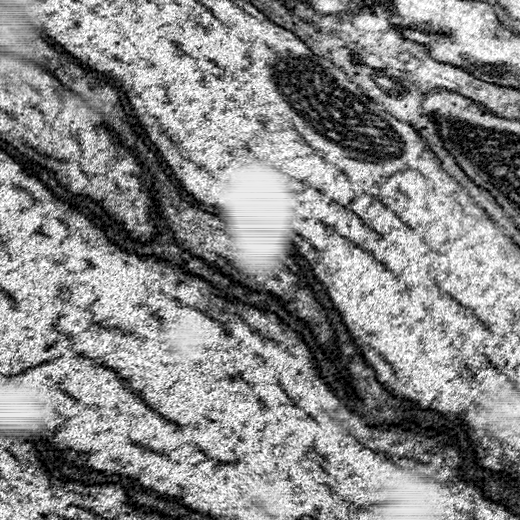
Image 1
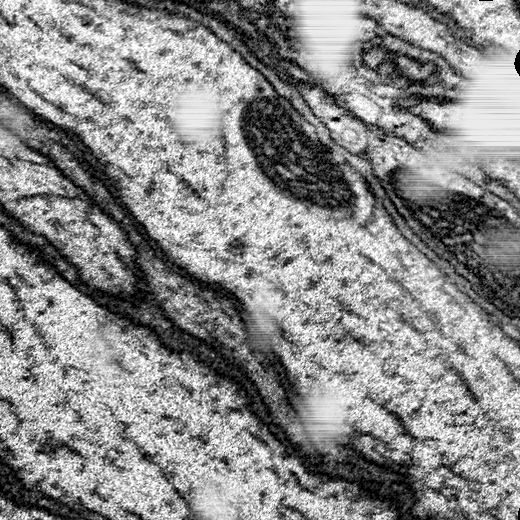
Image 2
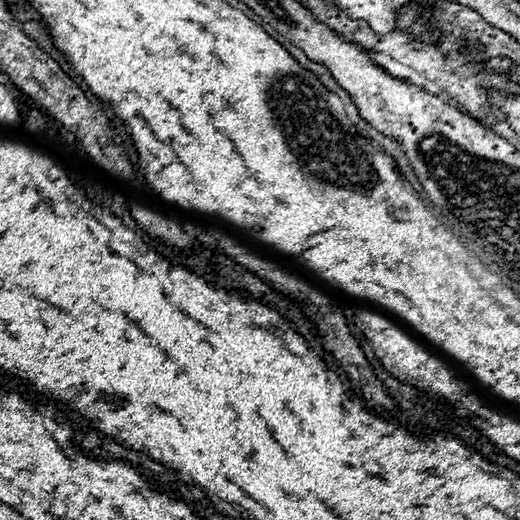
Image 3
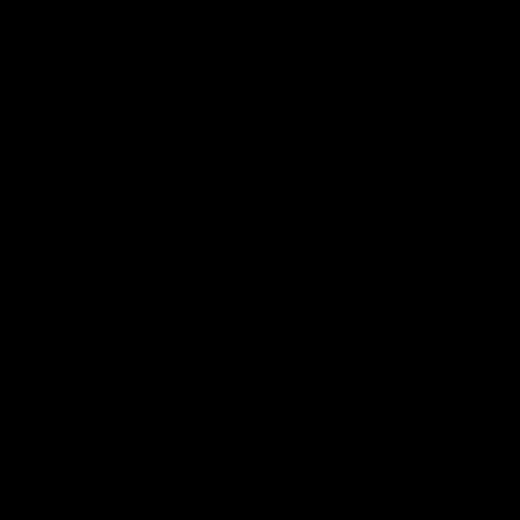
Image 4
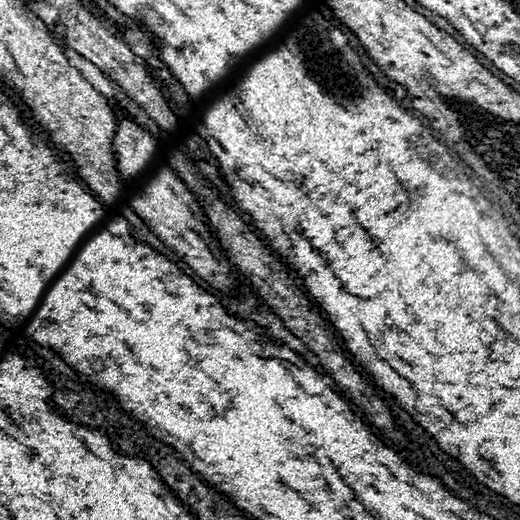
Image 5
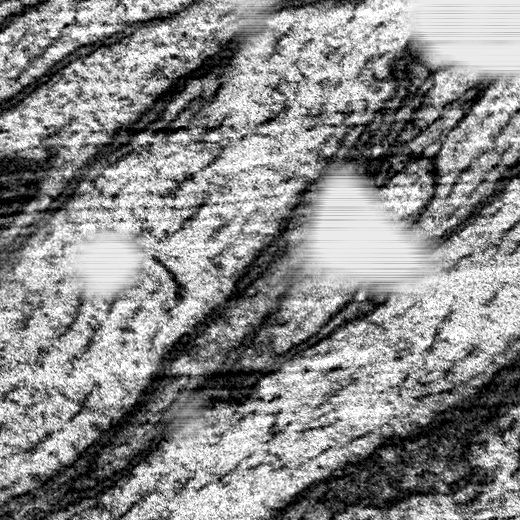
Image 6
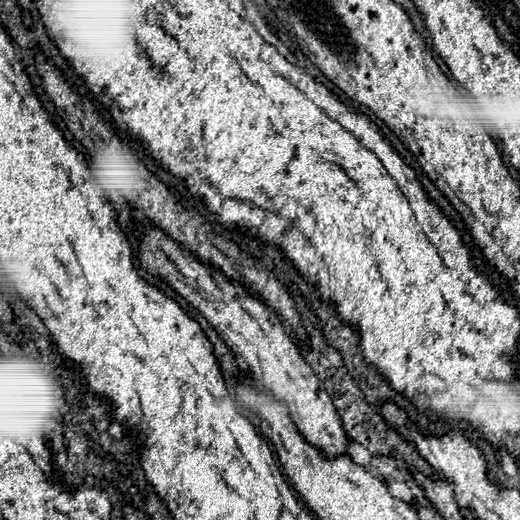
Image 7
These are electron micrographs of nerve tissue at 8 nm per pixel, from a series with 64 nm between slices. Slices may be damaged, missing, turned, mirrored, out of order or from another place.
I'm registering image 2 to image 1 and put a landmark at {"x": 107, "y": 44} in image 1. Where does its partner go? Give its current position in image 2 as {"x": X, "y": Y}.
{"x": 59, "y": 96}

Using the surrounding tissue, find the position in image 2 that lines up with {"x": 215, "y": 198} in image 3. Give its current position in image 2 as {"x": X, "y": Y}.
{"x": 199, "y": 227}

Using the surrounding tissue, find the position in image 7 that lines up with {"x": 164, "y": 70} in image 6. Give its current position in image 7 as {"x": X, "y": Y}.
{"x": 476, "y": 207}

